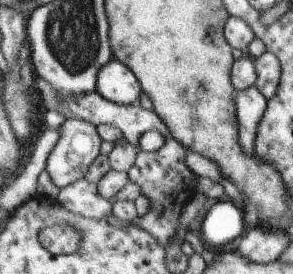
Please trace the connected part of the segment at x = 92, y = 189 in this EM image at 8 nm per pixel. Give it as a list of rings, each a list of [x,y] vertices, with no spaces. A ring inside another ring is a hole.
[[[85,178],[60,189],[56,200],[65,209],[84,218],[110,221],[114,215],[114,203],[101,195],[98,184]]]

